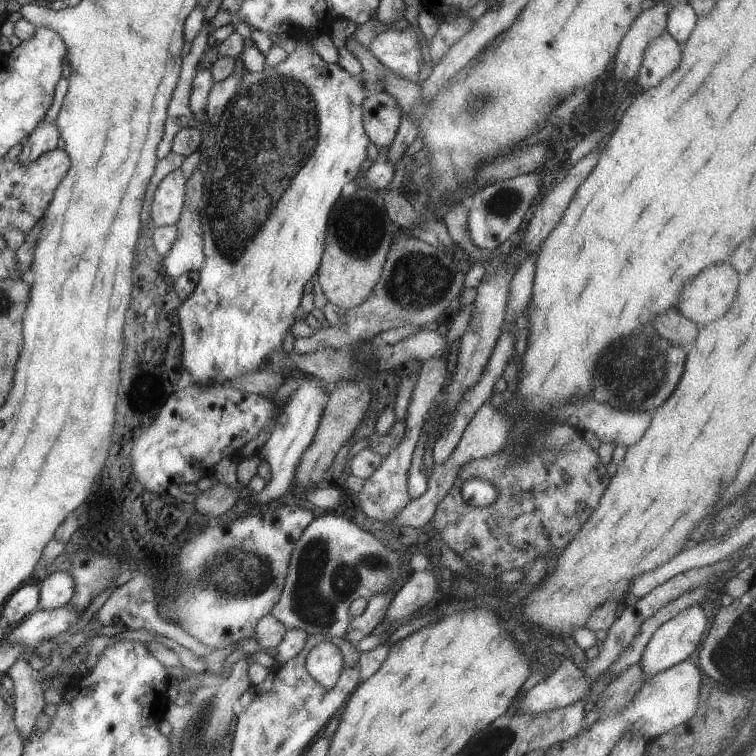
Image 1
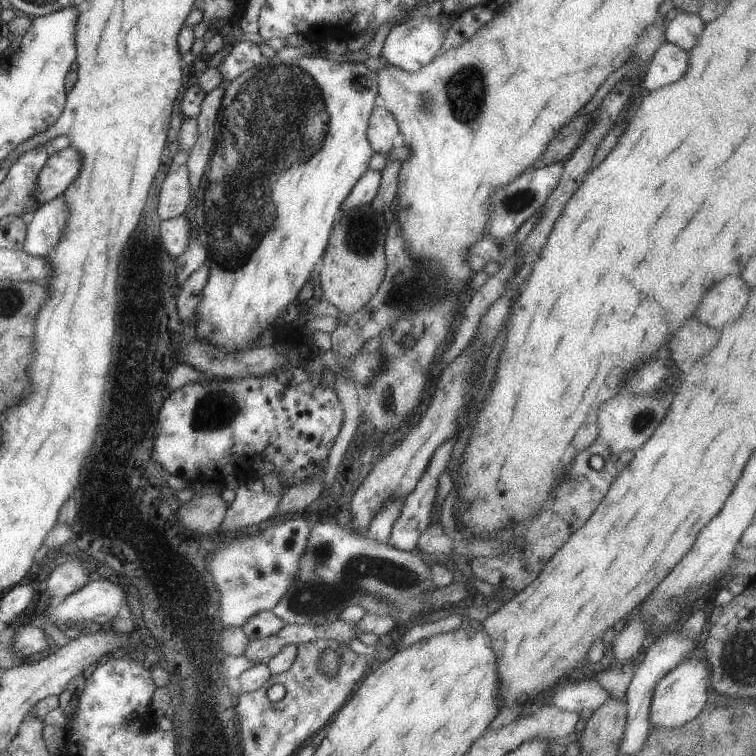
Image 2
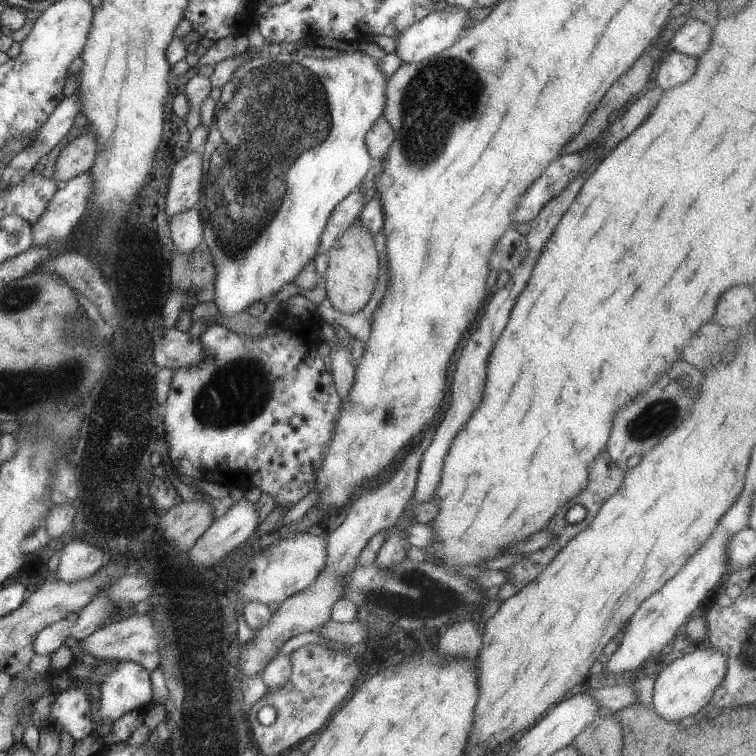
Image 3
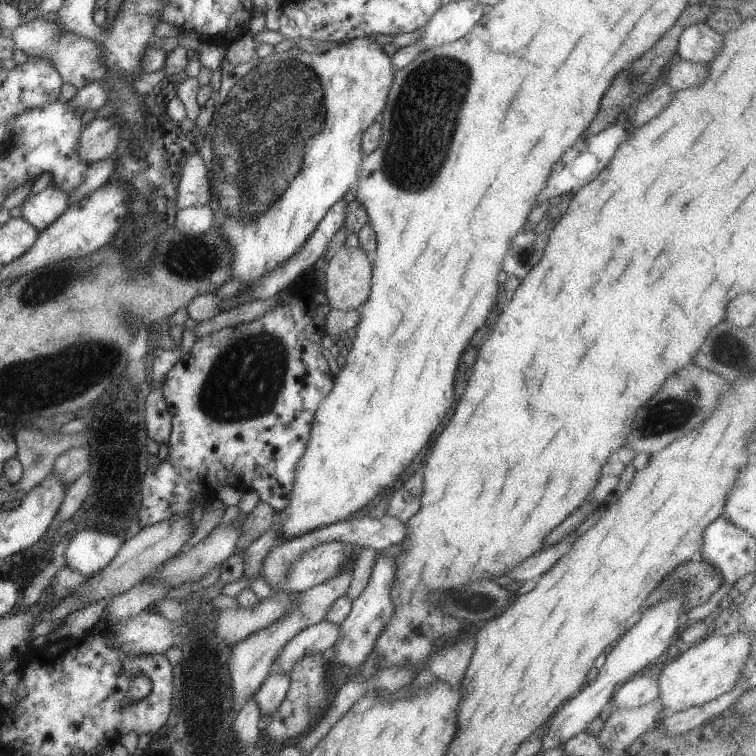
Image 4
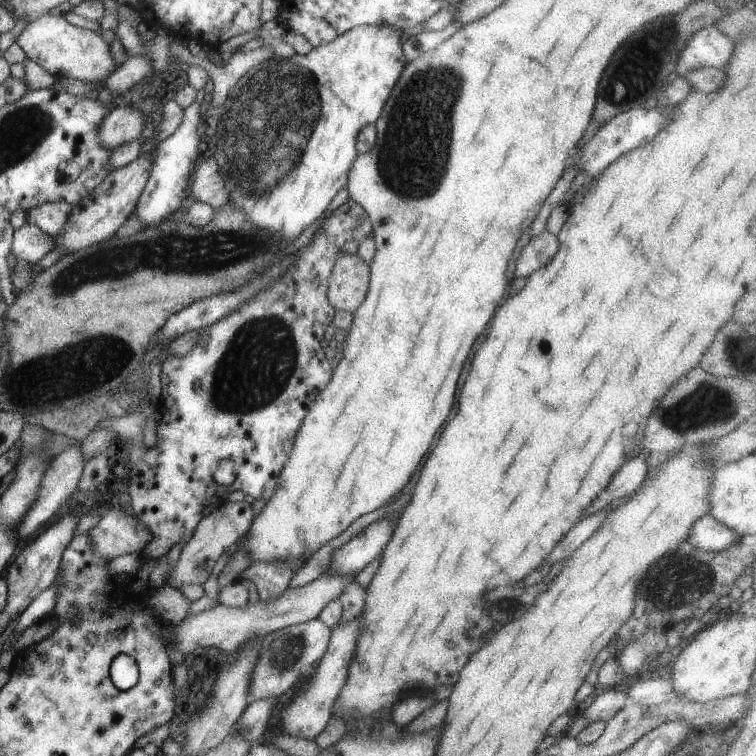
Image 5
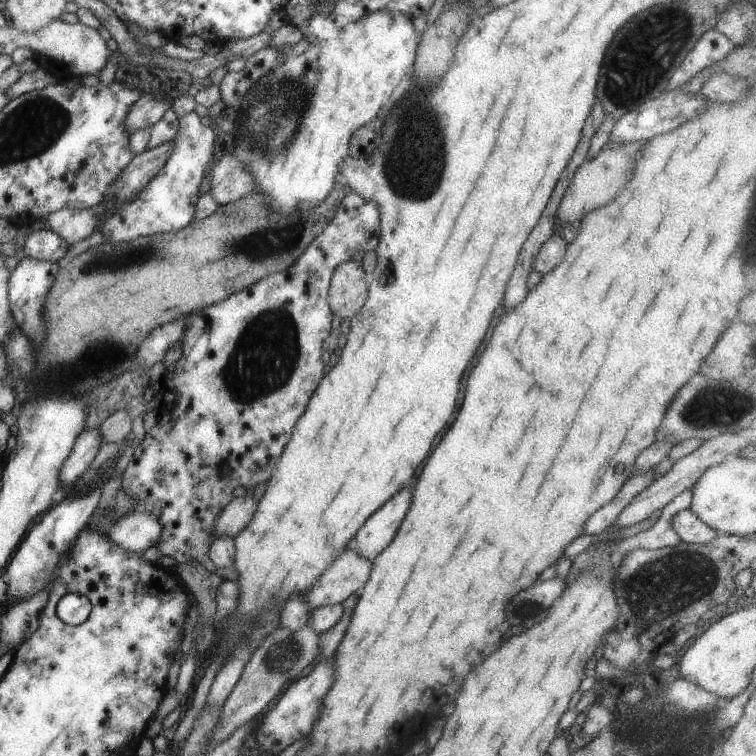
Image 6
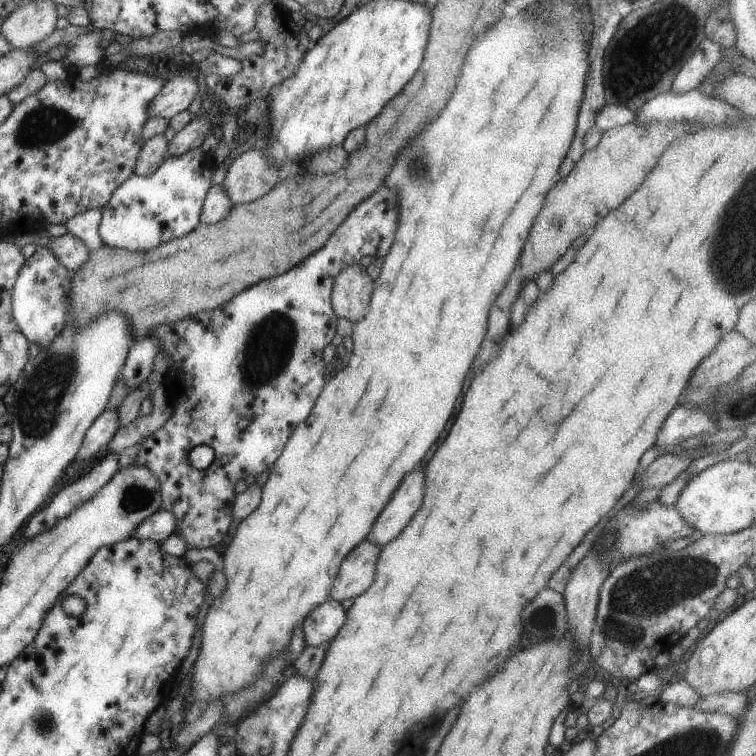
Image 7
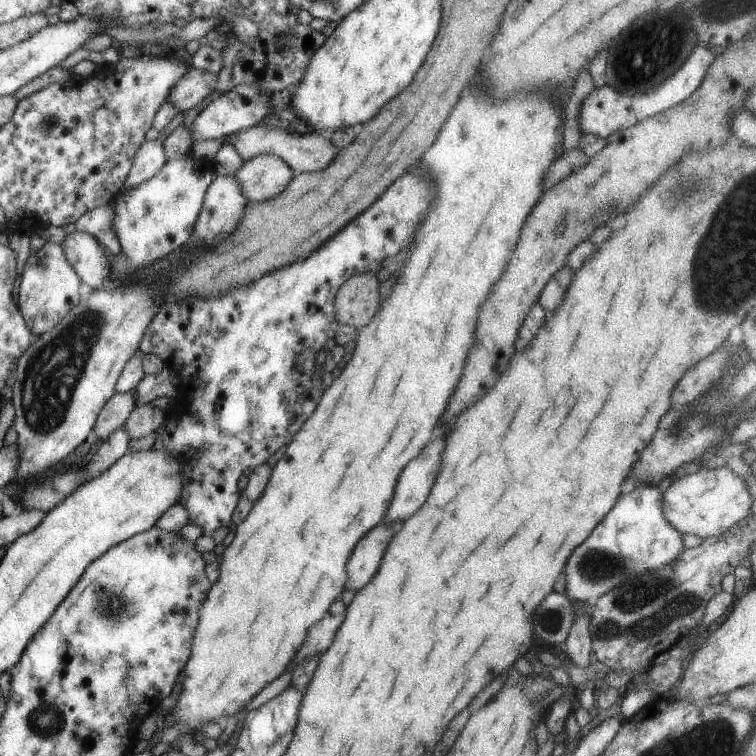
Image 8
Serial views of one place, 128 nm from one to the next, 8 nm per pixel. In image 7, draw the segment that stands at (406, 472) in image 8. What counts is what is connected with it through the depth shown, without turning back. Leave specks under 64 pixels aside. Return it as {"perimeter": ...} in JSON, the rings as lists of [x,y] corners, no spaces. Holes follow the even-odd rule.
{"perimeter":[[[417,464],[411,472],[407,472],[393,492],[391,500],[385,504],[381,514],[371,526],[371,532],[367,534],[368,541],[377,546],[387,544],[399,530],[409,522],[409,518],[415,514],[419,502],[423,498],[423,466]]]}

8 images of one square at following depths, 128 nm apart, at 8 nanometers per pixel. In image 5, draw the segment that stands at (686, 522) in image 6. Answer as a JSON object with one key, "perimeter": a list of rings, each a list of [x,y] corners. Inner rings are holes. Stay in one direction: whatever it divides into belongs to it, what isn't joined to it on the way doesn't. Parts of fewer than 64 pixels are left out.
{"perimeter":[[[705,513],[691,525],[685,542],[702,551],[717,552],[738,543],[740,538],[733,530]]]}

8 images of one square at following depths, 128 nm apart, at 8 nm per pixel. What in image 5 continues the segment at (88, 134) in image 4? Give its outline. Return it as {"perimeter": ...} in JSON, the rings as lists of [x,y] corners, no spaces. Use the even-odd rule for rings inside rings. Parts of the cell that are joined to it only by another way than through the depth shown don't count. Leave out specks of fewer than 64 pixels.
{"perimeter":[[[115,106],[99,123],[97,138],[105,150],[113,150],[124,142],[137,139],[144,120],[131,106]]]}

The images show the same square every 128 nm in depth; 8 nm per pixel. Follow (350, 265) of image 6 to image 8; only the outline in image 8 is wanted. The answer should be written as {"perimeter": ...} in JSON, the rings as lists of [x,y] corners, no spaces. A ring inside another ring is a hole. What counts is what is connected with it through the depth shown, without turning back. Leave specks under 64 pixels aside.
{"perimeter":[[[370,272],[350,276],[334,298],[336,321],[356,329],[371,322],[371,316],[379,306],[379,283],[377,276]]]}

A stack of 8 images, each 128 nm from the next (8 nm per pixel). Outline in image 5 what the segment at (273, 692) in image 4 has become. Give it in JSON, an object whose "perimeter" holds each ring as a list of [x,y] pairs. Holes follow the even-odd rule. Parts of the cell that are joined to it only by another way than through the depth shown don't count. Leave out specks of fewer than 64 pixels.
{"perimeter":[[[267,697],[251,702],[239,715],[234,724],[234,732],[242,735],[250,745],[261,742],[261,735],[265,732],[265,726],[269,724],[273,702],[276,697]]]}

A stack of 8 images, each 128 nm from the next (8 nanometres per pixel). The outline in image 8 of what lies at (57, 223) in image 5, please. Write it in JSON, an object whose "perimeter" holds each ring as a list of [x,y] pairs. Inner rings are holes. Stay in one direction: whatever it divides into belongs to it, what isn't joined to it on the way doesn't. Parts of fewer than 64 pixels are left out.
{"perimeter":[[[111,204],[99,205],[81,214],[74,226],[77,231],[92,234],[110,256],[115,256],[119,252],[120,244],[113,229],[110,229],[113,217],[114,210]]]}

